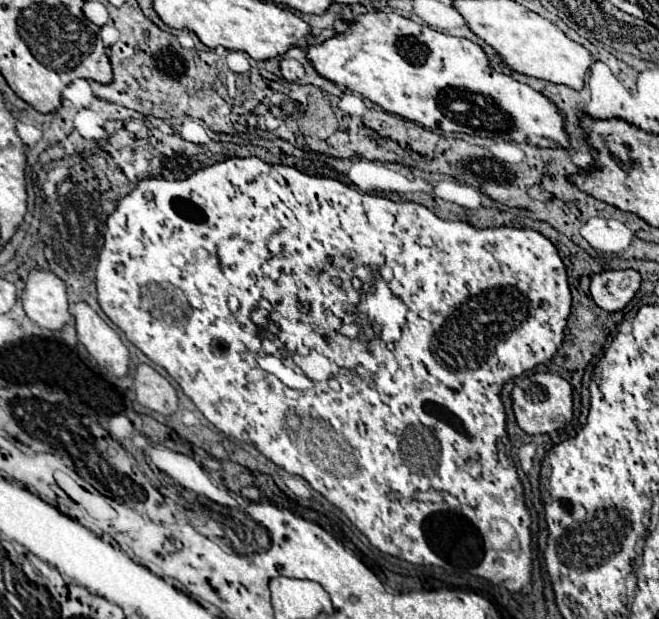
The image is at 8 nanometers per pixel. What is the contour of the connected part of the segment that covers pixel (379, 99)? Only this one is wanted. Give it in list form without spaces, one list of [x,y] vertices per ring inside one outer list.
[[[368,11],[364,15],[358,15],[352,21],[346,21],[344,31],[332,35],[324,43],[310,45],[306,49],[306,57],[312,67],[328,81],[336,83],[338,87],[356,91],[372,103],[380,105],[384,111],[396,113],[422,127],[438,127],[442,131],[460,131],[490,139],[520,141],[530,143],[534,147],[570,149],[562,115],[558,113],[556,105],[550,103],[542,93],[530,89],[524,83],[514,81],[508,75],[492,71],[486,53],[476,43],[440,33],[428,25],[420,25],[398,13]]]

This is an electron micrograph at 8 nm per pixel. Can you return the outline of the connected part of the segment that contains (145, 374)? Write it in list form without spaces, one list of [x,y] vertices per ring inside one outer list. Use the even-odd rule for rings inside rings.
[[[142,363],[136,367],[134,387],[136,387],[136,397],[140,405],[160,415],[172,415],[178,409],[176,389],[150,365]]]

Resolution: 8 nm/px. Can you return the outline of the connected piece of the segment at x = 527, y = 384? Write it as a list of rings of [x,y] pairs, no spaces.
[[[534,373],[530,377],[522,377],[512,389],[512,411],[518,427],[528,435],[562,429],[572,421],[572,387],[566,379],[552,373]]]

